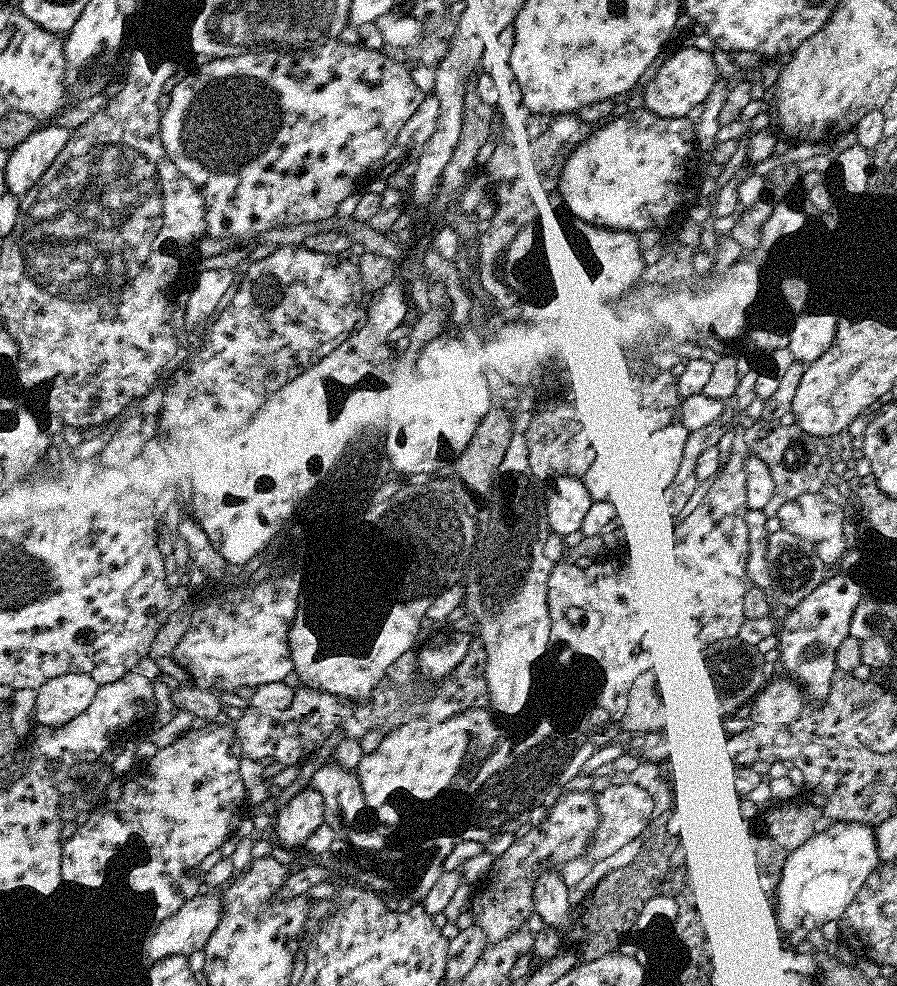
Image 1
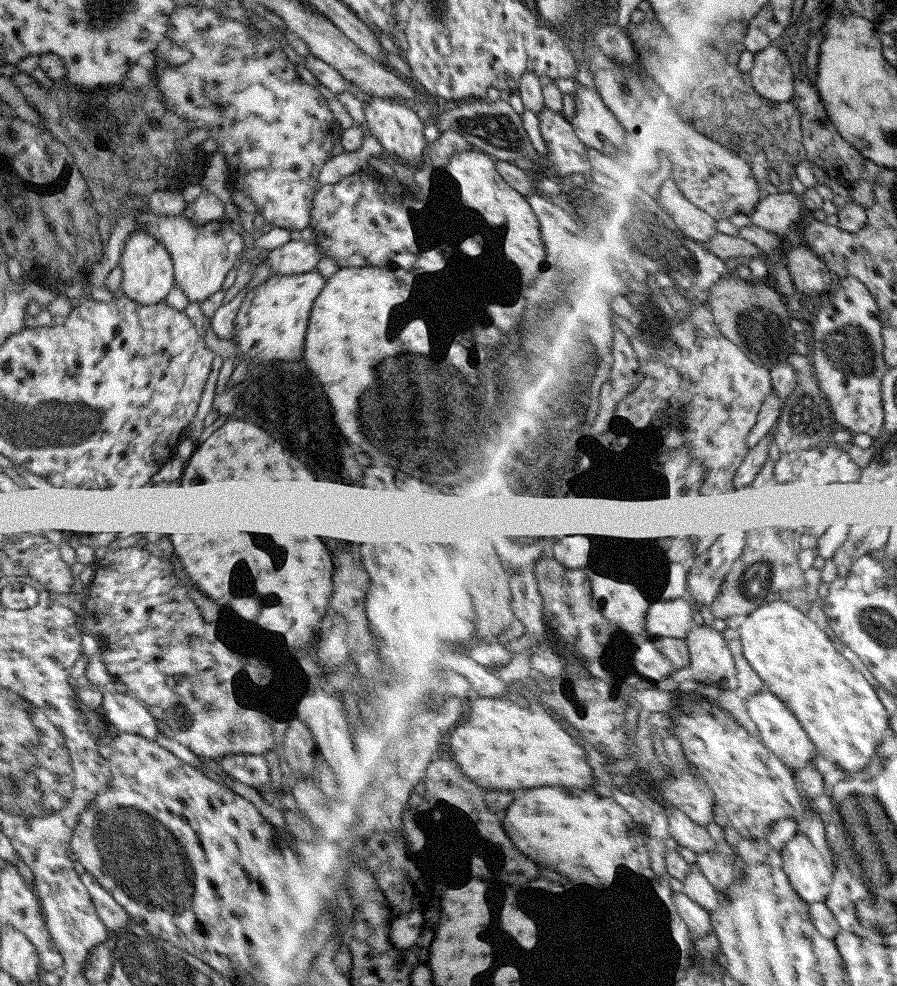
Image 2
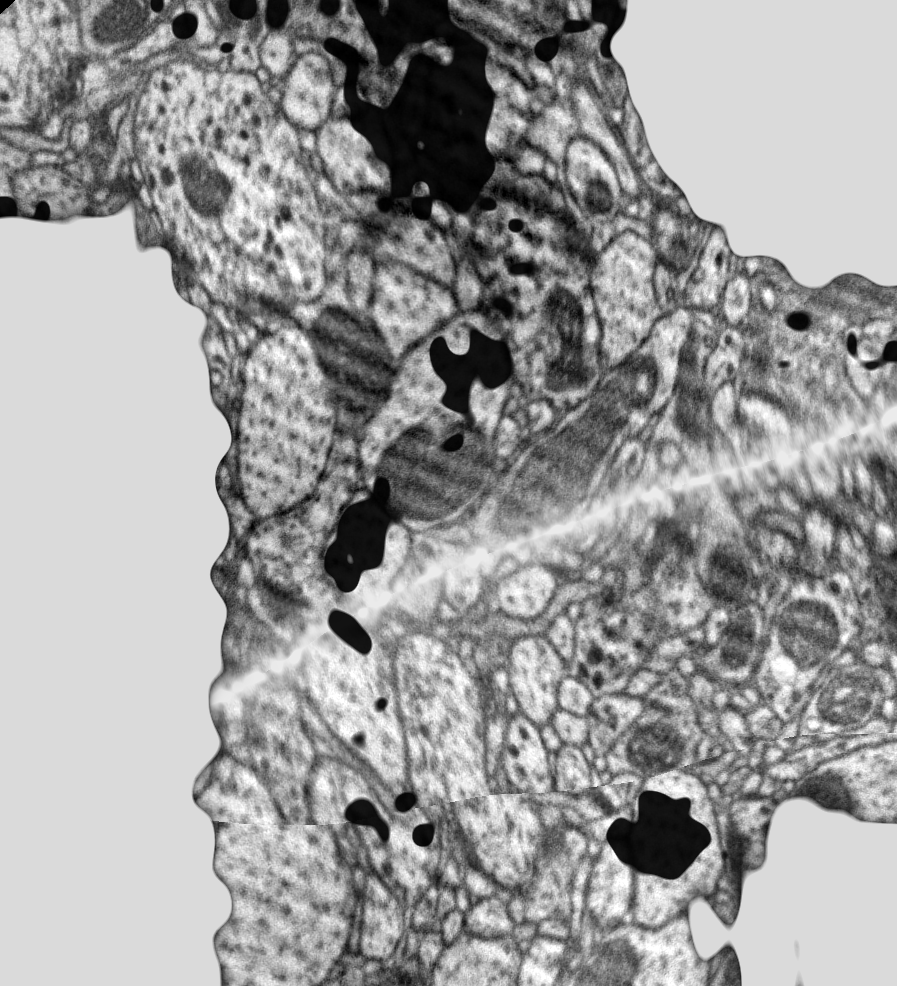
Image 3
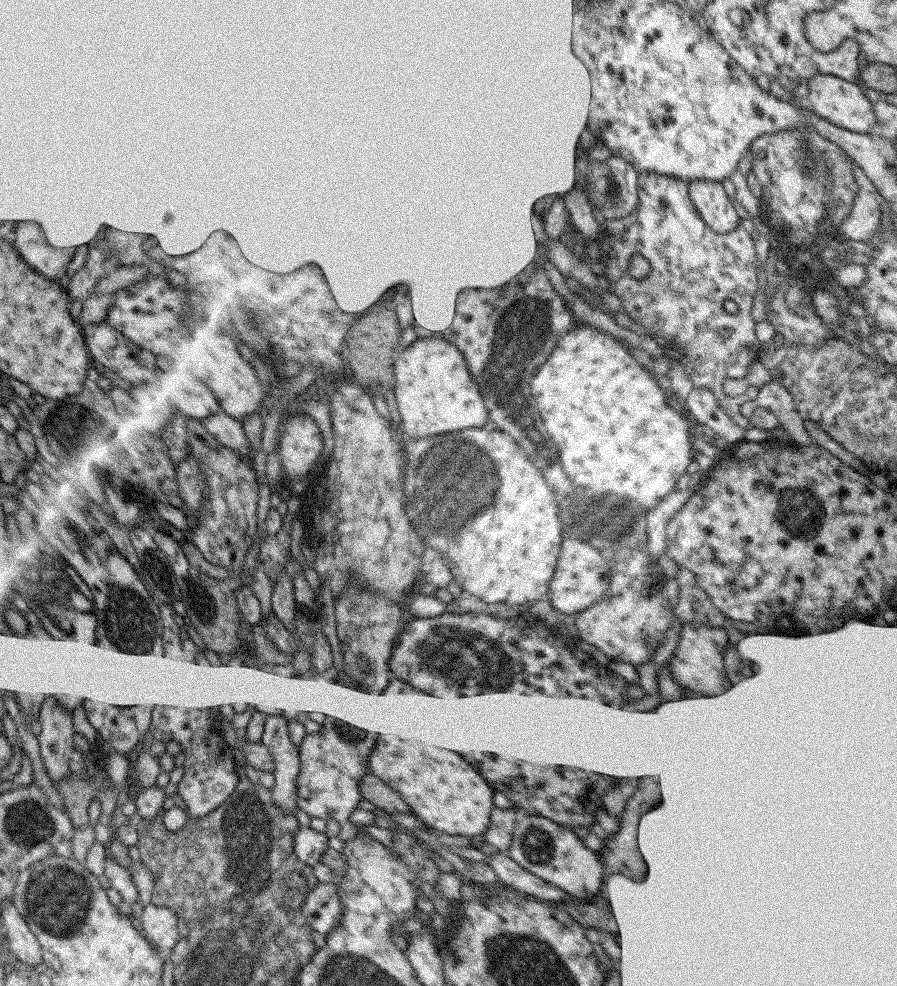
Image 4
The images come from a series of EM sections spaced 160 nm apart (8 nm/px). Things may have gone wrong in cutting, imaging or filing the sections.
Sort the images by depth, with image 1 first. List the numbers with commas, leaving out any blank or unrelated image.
1, 2, 3, 4

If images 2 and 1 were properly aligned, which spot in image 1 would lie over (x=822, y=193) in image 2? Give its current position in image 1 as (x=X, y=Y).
(x=766, y=794)

